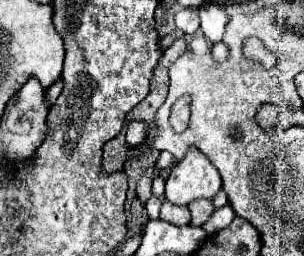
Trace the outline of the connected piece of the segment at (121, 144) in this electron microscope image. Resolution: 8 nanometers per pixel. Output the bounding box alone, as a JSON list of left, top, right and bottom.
[102,129,132,173]

